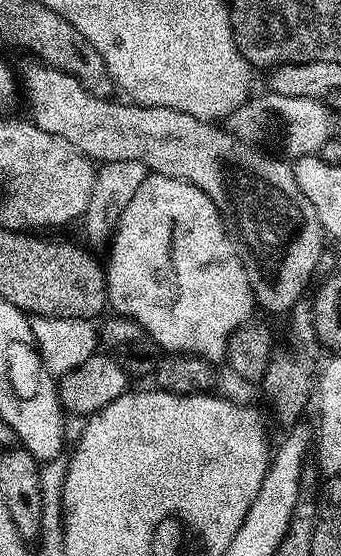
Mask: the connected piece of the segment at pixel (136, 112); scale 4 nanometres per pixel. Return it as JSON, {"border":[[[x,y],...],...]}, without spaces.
{"border":[[[31,58],[26,61],[28,64],[23,69],[18,69],[17,76],[21,81],[21,92],[27,95],[27,104],[31,107],[29,113],[30,119],[41,130],[45,130],[49,134],[53,134],[57,138],[65,138],[65,142],[69,142],[79,152],[83,153],[88,160],[92,162],[141,162],[148,170],[148,173],[157,176],[168,176],[169,178],[177,178],[178,180],[188,180],[193,186],[197,186],[209,197],[217,206],[217,210],[225,213],[225,223],[227,230],[231,234],[231,241],[237,250],[237,254],[241,258],[241,262],[245,266],[245,274],[249,278],[249,286],[253,290],[258,307],[263,308],[267,312],[283,312],[290,313],[295,303],[304,295],[303,291],[307,288],[307,283],[311,280],[311,275],[315,272],[315,267],[319,264],[319,255],[323,252],[323,240],[325,241],[325,233],[321,222],[317,218],[317,212],[313,210],[313,206],[309,202],[309,198],[305,198],[305,194],[301,194],[301,186],[297,186],[295,181],[294,167],[286,159],[274,160],[271,156],[266,156],[263,152],[258,152],[258,147],[252,146],[250,143],[237,140],[226,127],[220,126],[215,122],[198,120],[189,114],[181,114],[177,110],[169,110],[165,106],[141,106],[140,104],[132,104],[130,102],[122,102],[123,104],[114,104],[114,99],[94,96],[85,90],[85,86],[81,86],[81,82],[77,82],[77,78],[73,78],[69,74],[65,74],[61,70],[53,70],[48,64],[41,64],[38,60]]]}

